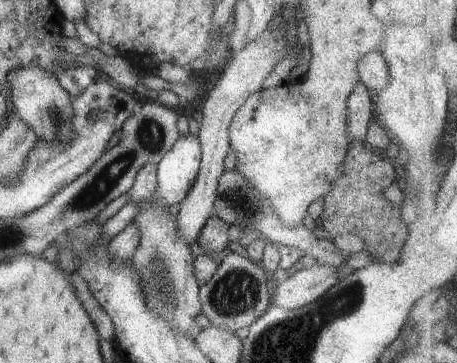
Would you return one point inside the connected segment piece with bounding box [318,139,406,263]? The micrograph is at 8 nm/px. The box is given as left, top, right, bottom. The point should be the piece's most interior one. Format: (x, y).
(363, 212)

